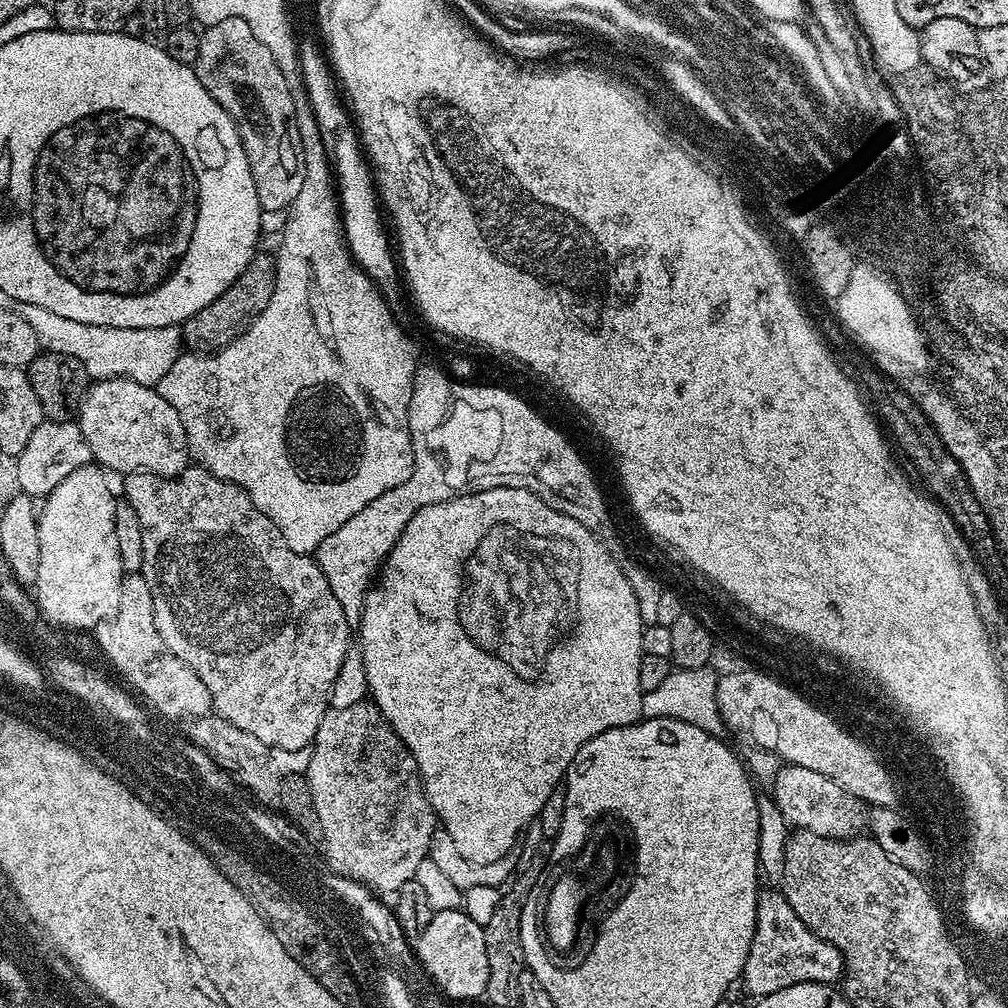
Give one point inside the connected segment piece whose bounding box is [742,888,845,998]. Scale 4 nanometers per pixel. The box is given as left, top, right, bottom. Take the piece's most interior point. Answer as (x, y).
(784, 952)

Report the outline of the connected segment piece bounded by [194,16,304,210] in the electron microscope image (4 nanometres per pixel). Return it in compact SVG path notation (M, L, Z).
M240 16L209 24L200 32L196 77L236 123L263 210L287 210L298 198L304 177L302 138L298 138L296 107L288 79L278 70L274 54L254 38L254 30Z

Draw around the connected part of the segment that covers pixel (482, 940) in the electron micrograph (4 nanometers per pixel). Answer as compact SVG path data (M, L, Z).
M460 908L433 912L426 930L422 930L414 940L414 953L423 967L423 970L452 1000L472 1000L475 996L485 995L488 992L488 975L490 966L486 958L486 938L484 929L474 922Z

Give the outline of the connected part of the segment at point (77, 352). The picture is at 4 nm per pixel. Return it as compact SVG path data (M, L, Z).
M33 304L19 305L18 310L22 318L26 318L30 326L34 326L36 343L43 351L78 358L78 362L82 362L86 374L93 381L125 376L127 380L154 386L182 355L182 332L176 326L107 328L61 318L59 314L50 314Z

